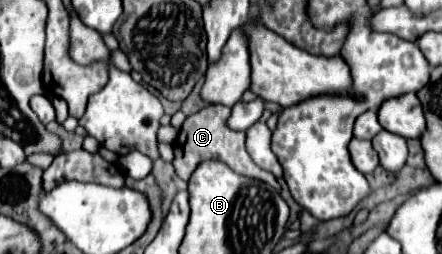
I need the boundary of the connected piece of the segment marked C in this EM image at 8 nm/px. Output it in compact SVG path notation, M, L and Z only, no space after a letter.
M205 106L203 110L199 110L197 114L189 116L175 142L173 142L173 152L175 152L175 158L173 158L173 166L175 166L175 172L181 180L189 180L189 176L193 174L193 170L205 162L205 160L221 160L225 162L229 168L233 168L235 172L241 172L243 176L249 176L249 178L259 178L267 184L271 184L277 192L281 190L275 176L271 172L265 172L261 170L253 160L251 156L247 154L245 150L245 132L235 132L231 128L227 128L225 120L227 120L227 114L231 114L231 110L227 106Z

